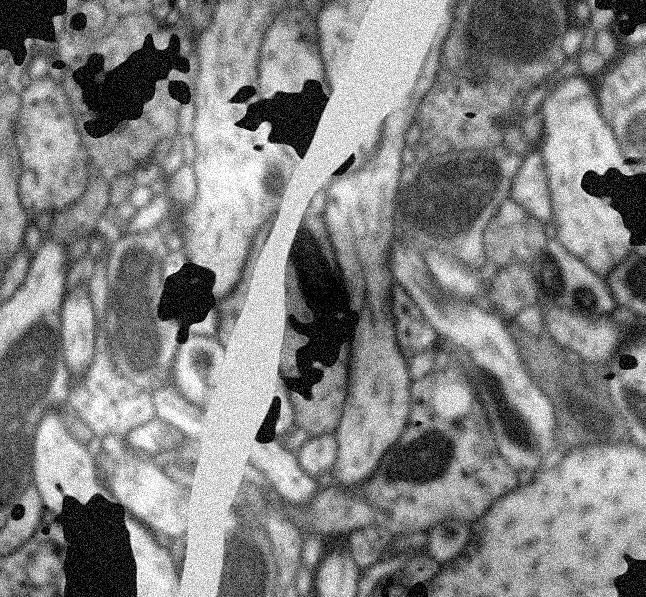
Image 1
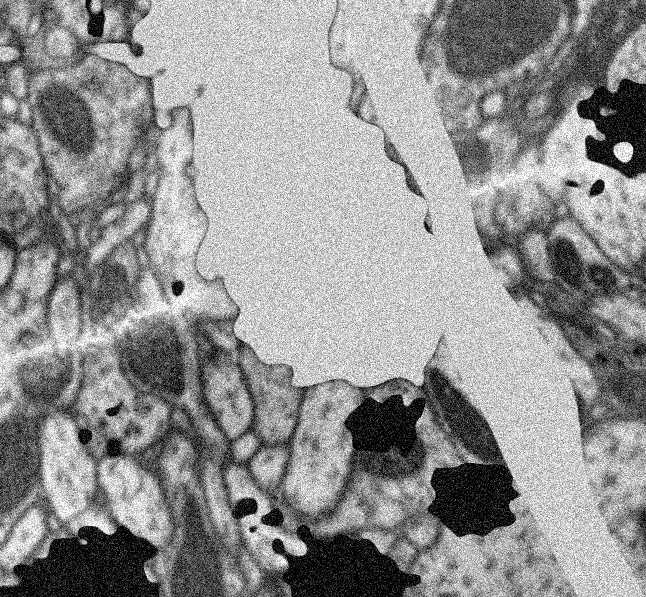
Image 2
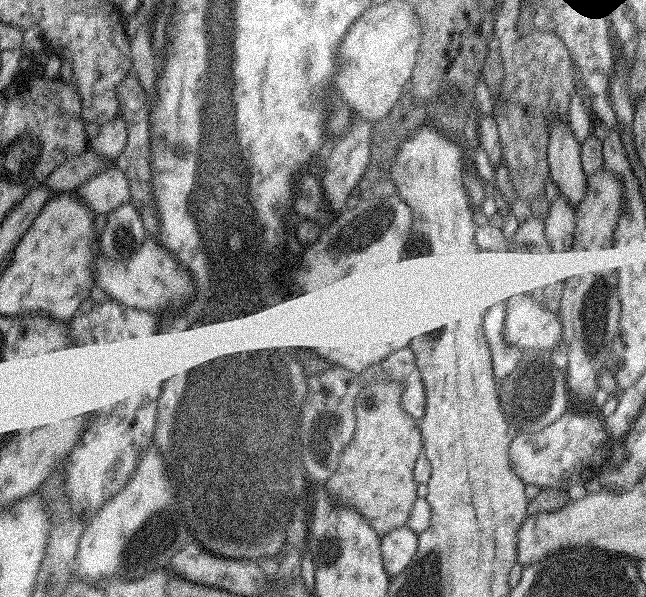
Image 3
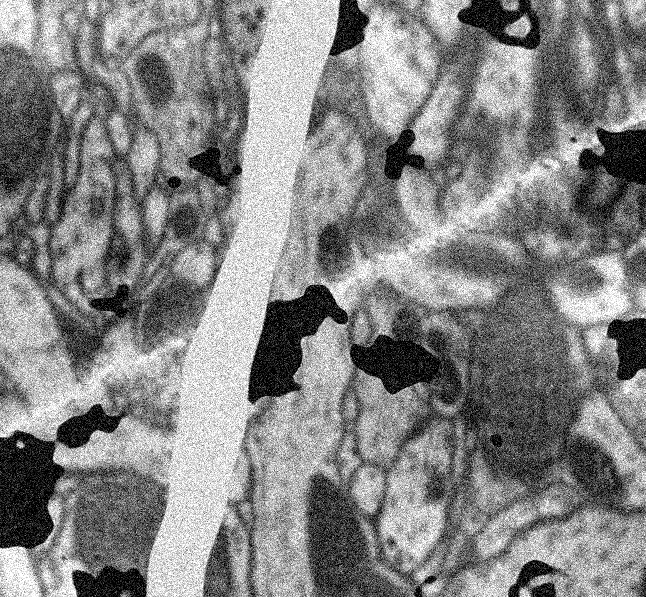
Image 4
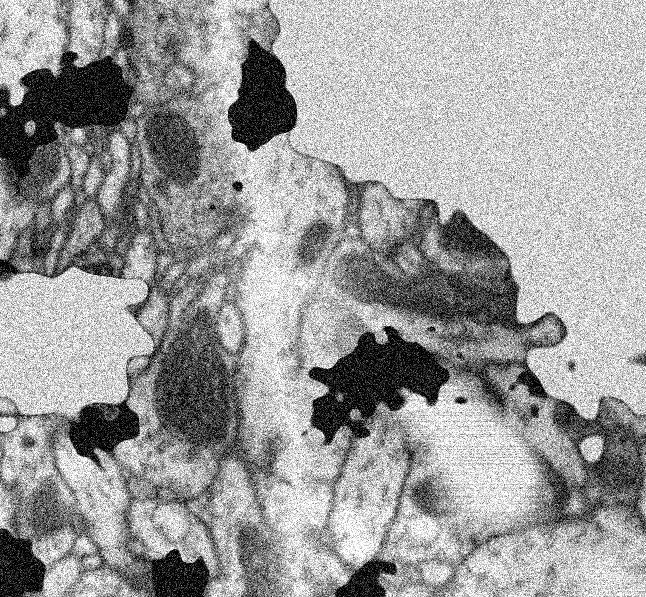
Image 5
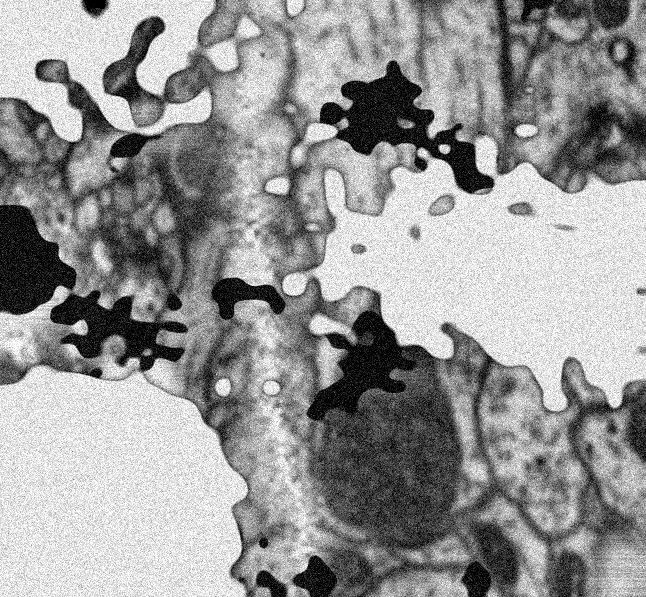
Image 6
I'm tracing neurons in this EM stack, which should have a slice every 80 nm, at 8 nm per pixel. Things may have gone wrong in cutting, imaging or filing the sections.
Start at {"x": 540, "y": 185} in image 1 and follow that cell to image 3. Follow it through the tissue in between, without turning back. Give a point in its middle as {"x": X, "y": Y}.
{"x": 104, "y": 192}

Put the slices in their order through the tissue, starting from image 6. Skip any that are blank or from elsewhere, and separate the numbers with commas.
6, 3, 4, 5, 2, 1

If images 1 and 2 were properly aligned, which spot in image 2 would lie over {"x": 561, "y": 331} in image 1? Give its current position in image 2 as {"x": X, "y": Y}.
{"x": 593, "y": 307}

